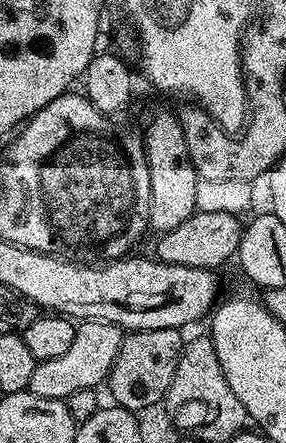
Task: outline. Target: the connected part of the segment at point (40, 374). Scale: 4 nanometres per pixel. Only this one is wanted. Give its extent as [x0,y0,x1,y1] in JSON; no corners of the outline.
[28,320,123,400]

